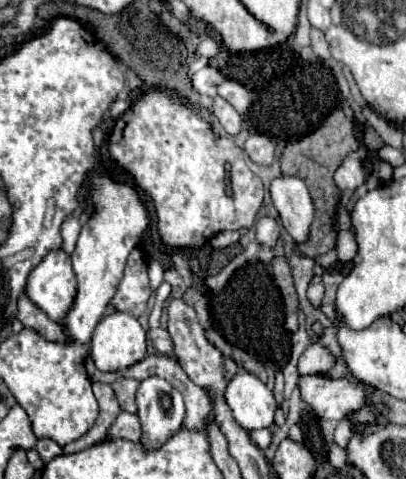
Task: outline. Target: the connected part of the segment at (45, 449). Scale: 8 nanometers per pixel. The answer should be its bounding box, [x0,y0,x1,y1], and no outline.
[35,437,63,463]

